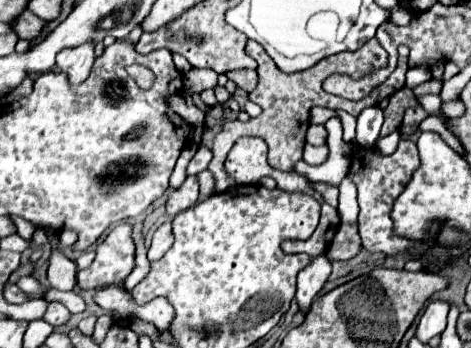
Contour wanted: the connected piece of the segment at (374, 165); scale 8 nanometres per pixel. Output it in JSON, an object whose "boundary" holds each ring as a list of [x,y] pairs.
{"boundary":[[[401,139],[397,151],[391,155],[383,155],[377,147],[369,147],[369,149],[357,147],[353,151],[347,179],[351,179],[359,191],[359,209],[361,209],[359,211],[359,235],[367,251],[371,253],[379,251],[379,253],[385,253],[387,257],[395,257],[395,255],[405,253],[409,247],[413,247],[413,239],[407,239],[407,237],[401,239],[401,235],[393,233],[391,211],[393,211],[395,199],[407,187],[413,173],[421,167],[419,163],[421,159],[419,159],[417,145],[411,139]]]}

